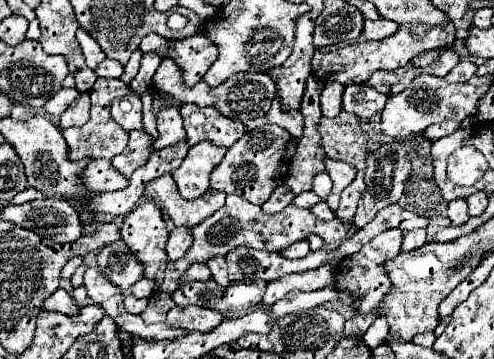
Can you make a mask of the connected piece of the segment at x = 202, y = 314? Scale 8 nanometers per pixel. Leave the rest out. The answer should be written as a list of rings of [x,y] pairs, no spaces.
[[[175,306],[167,314],[165,324],[171,328],[183,328],[187,332],[211,332],[223,322],[223,314],[201,306]]]

